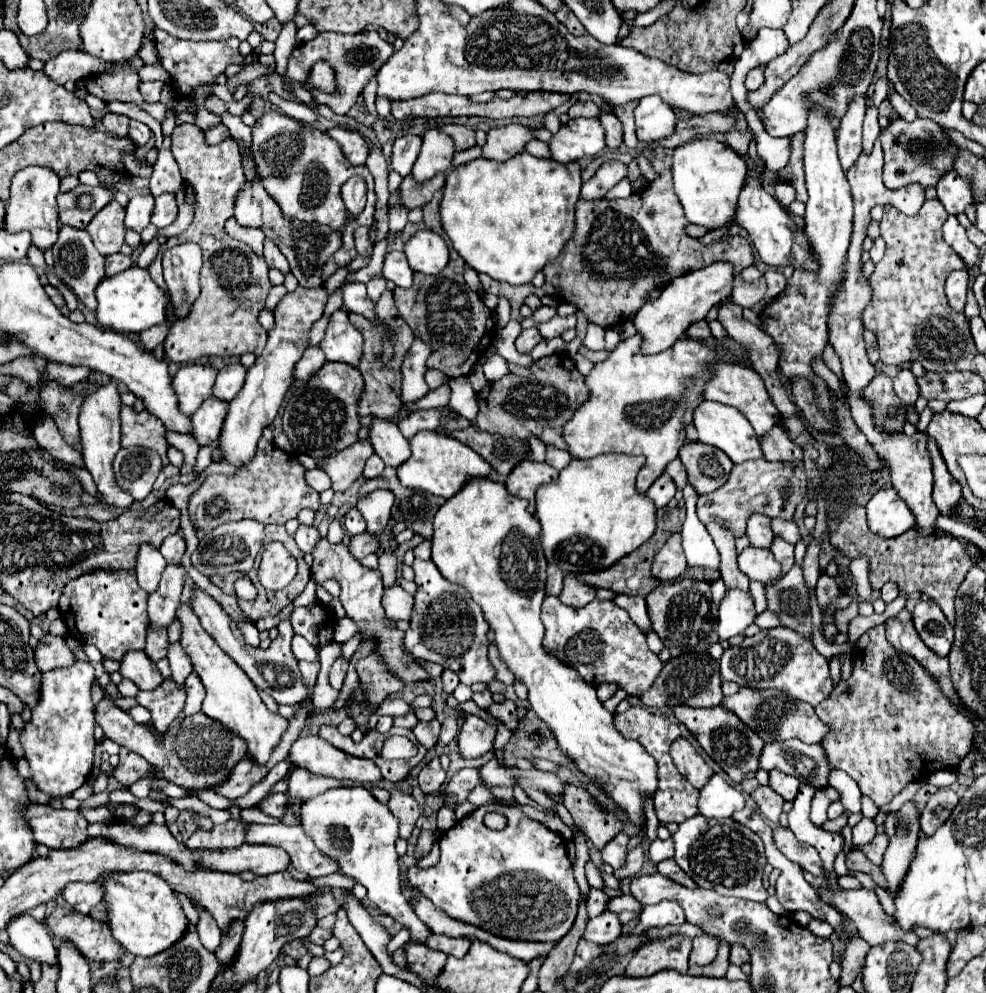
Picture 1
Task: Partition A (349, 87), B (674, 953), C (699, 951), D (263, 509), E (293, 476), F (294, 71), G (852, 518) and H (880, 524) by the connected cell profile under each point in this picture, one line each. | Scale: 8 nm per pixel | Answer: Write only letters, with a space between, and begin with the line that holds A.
A F
B
C
D E
G
H

